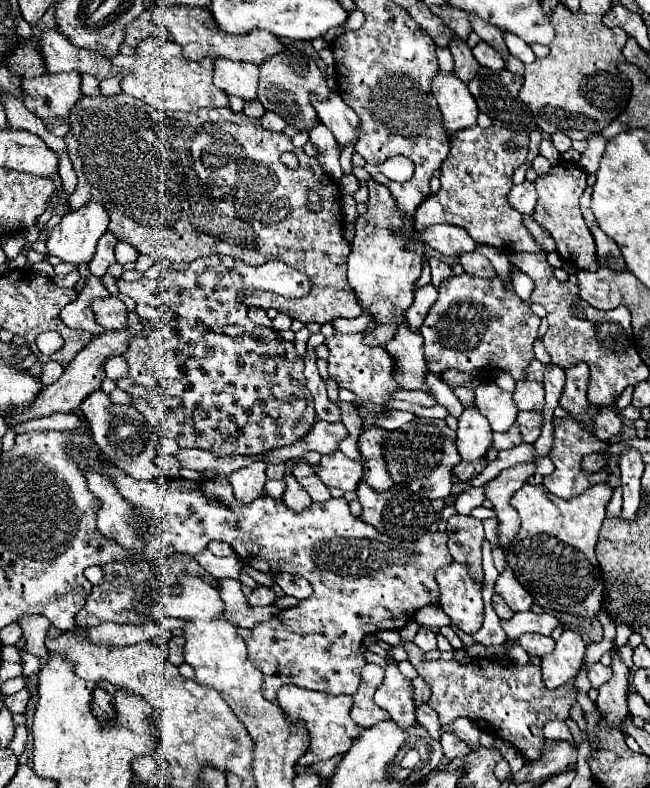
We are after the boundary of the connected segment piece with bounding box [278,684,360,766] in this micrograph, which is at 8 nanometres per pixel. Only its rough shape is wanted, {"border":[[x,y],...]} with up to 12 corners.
{"border":[[286,684],[278,704],[304,720],[300,766],[346,754],[360,734],[350,696]]}

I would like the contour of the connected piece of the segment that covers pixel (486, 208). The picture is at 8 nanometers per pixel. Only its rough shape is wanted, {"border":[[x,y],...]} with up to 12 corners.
{"border":[[518,132],[450,136],[414,228],[454,224],[504,254],[544,252],[508,202]]}

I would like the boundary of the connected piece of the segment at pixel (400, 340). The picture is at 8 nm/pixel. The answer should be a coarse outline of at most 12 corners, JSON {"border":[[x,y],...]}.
{"border":[[398,324],[386,350],[404,390],[428,390],[420,330]]}

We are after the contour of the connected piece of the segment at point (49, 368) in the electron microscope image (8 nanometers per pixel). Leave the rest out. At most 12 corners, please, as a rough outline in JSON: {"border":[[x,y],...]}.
{"border":[[46,362],[40,374],[44,386],[54,384],[64,368],[56,362]]}

